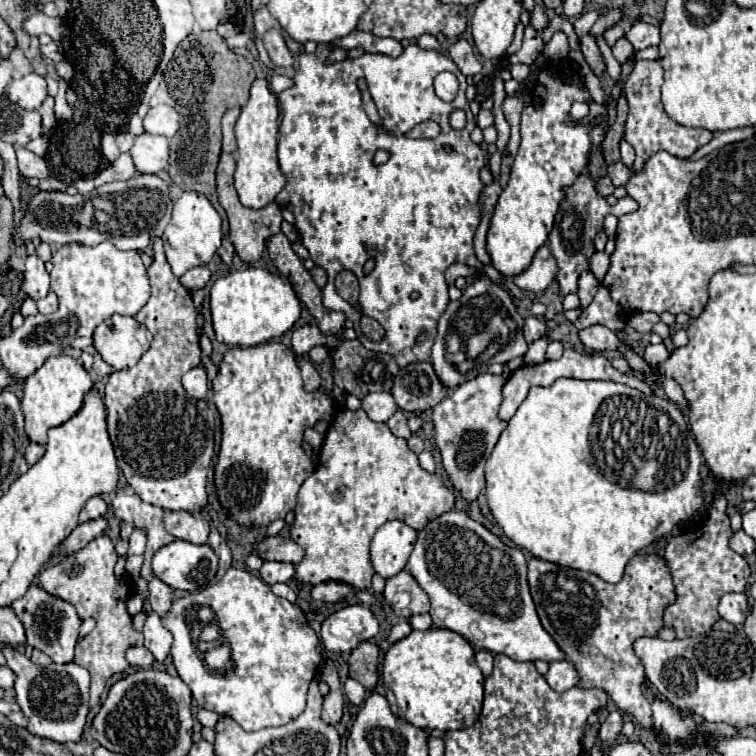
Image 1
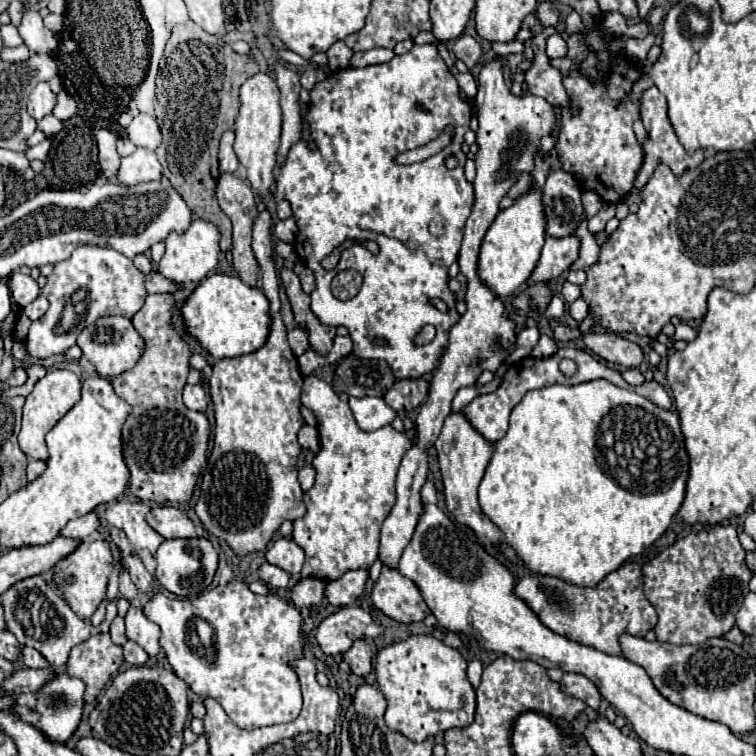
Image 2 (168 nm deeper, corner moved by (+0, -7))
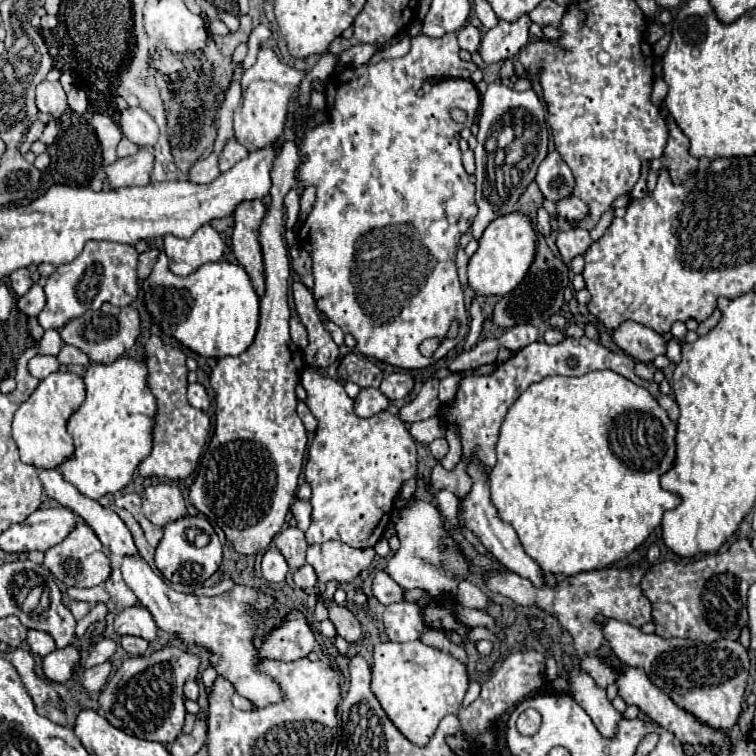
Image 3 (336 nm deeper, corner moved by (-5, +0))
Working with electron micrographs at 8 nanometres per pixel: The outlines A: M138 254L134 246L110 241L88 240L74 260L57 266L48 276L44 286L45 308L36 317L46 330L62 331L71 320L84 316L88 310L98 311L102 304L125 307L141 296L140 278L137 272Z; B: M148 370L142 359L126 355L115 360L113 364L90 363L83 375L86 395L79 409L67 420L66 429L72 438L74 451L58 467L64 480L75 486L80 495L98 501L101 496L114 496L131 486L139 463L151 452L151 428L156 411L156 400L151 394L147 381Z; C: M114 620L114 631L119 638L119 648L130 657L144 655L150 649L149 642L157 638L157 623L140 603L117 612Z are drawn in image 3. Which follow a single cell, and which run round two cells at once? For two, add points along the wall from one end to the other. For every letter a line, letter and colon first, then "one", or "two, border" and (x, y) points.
A: one
B: one
C: two, border (120, 637), (125, 634), (136, 635), (143, 637), (148, 642)

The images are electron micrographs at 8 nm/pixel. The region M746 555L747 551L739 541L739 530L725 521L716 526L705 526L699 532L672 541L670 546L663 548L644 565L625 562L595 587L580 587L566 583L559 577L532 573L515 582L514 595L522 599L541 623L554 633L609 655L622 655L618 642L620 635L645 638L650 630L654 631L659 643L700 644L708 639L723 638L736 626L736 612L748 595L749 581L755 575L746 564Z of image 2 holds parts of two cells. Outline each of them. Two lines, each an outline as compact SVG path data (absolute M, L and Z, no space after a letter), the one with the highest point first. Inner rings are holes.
M729 521L723 522L723 524L718 524L716 526L705 526L699 532L692 532L691 534L684 536L684 538L672 541L672 544L667 548L663 548L660 552L656 554L654 559L646 562L641 566L643 575L643 590L646 599L652 603L652 607L656 609L656 614L658 614L658 621L654 626L654 634L656 635L656 640L659 643L671 643L673 645L686 645L686 644L700 644L704 643L708 639L713 638L723 638L725 633L728 633L732 627L736 626L736 612L742 606L743 599L749 593L749 581L752 576L755 575L750 568L747 566L745 558L747 551L740 544L739 541L739 530L735 529Z
M627 561L612 571L595 587L580 587L559 577L531 574L517 580L514 595L522 599L541 623L576 643L582 643L602 653L621 656L618 637L622 634L645 638L658 621L656 609L645 597L641 564Z

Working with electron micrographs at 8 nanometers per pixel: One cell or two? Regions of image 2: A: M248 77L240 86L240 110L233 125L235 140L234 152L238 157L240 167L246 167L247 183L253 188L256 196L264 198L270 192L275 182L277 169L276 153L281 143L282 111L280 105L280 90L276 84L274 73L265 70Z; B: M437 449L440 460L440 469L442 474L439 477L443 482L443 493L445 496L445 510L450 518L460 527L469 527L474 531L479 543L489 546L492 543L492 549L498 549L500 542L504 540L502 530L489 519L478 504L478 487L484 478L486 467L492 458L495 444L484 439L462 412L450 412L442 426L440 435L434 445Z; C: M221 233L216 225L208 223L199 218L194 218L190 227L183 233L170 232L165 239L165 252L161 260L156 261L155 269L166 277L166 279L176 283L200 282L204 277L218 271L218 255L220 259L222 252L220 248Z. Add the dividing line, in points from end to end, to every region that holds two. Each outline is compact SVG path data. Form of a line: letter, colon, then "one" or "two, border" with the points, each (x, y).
A: one
B: one
C: one

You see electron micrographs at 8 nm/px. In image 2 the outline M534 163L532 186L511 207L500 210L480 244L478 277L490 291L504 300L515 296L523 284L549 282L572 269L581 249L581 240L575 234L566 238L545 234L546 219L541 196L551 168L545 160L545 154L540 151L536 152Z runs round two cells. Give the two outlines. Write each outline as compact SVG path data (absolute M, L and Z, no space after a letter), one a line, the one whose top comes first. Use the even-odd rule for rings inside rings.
M540 151L536 152L534 163L532 186L511 207L500 210L480 244L478 277L490 291L504 300L515 296L523 284L527 284L545 243L546 219L541 196L551 168L545 160L545 154Z
M575 234L567 235L566 238L546 235L539 261L527 285L549 282L551 279L558 278L564 271L572 269L580 249L581 240Z

